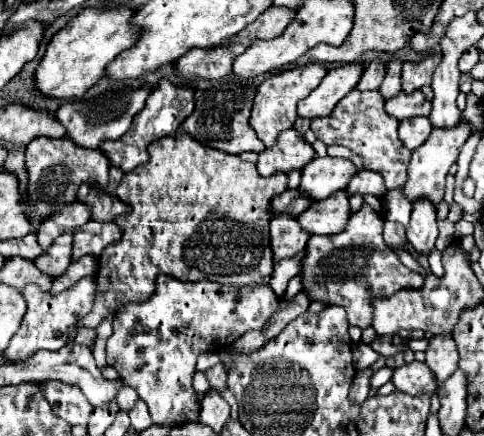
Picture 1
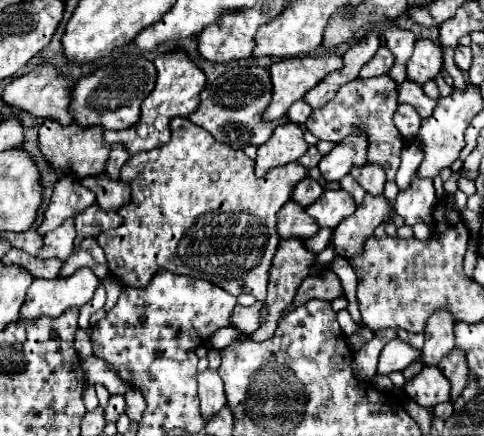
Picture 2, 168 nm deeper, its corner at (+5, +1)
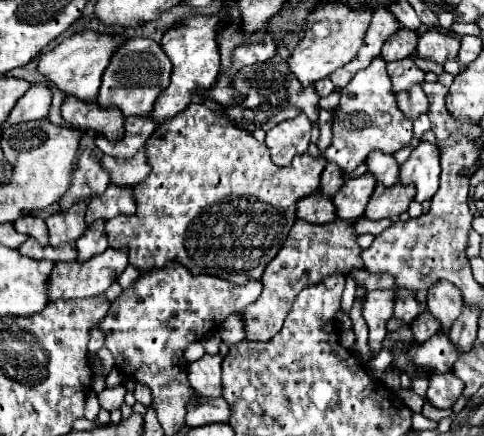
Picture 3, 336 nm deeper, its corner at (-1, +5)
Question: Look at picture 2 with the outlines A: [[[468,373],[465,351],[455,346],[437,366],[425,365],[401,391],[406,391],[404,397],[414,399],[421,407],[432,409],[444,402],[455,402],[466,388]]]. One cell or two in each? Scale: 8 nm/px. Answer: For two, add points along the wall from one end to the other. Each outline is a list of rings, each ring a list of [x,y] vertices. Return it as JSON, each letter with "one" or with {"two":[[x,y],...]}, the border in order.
{"A":{"two":[[438,366],[450,383],[451,401]]}}

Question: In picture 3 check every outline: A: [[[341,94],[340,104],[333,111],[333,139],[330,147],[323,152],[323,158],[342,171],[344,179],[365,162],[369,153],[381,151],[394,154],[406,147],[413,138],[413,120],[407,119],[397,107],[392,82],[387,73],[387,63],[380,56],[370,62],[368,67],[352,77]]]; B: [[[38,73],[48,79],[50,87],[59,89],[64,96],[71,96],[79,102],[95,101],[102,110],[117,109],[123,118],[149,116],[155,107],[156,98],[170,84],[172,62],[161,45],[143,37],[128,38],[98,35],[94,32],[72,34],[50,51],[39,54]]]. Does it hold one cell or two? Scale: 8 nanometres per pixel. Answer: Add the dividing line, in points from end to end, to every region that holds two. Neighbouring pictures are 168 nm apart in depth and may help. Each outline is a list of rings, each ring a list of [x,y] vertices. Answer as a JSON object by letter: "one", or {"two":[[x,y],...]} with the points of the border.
{"A":"one","B":{"two":[[127,40],[110,56],[109,62],[100,77],[95,100]]}}

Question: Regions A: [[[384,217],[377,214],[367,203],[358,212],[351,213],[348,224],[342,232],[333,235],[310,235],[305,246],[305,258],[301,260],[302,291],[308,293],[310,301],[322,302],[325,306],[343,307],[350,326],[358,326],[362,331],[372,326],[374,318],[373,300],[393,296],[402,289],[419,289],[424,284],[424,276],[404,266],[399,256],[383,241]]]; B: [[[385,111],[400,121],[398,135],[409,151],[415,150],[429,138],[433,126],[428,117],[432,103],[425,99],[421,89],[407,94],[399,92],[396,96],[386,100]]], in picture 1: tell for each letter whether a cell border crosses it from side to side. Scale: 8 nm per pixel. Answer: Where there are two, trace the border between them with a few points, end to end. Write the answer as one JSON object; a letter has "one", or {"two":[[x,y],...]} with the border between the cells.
{"A":"one","B":{"two":[[427,117],[420,115],[399,120]]}}

